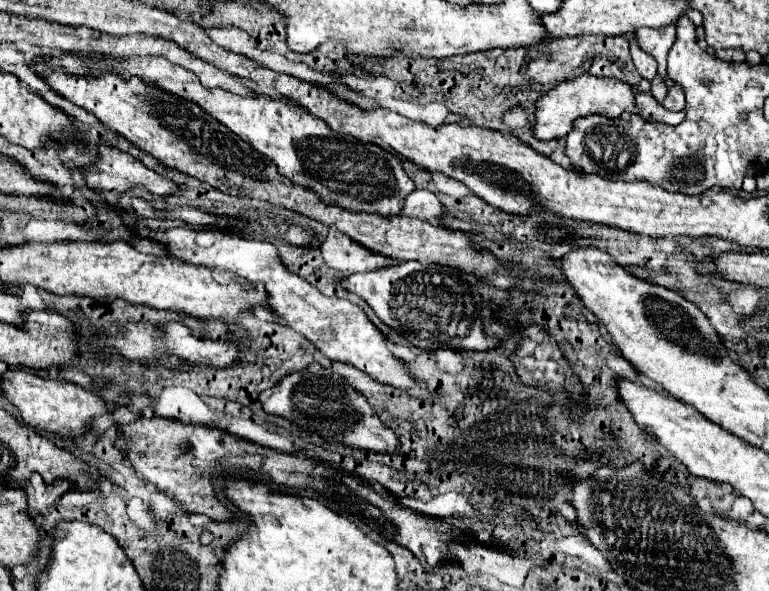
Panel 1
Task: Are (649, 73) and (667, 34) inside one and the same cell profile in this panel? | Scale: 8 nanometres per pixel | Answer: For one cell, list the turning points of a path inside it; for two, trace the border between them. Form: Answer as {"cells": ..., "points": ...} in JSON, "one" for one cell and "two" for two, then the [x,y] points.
{"cells":"two","points":[[633,36],[645,52],[654,56],[658,64],[657,75]]}

